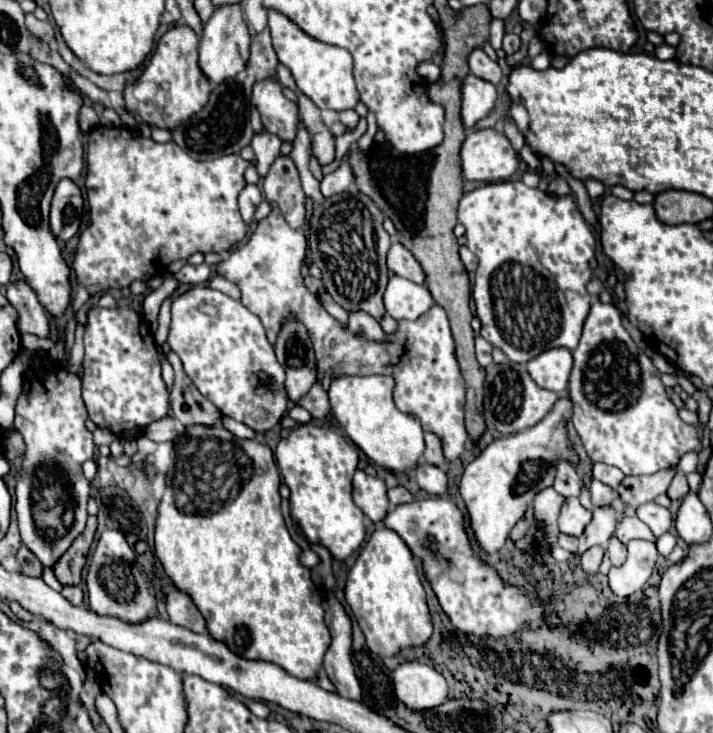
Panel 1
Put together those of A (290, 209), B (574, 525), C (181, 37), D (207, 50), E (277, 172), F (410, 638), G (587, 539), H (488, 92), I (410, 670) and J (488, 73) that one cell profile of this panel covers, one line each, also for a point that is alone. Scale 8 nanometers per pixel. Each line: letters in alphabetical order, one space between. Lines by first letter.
A E
B
C
D
F
G
H
I
J

